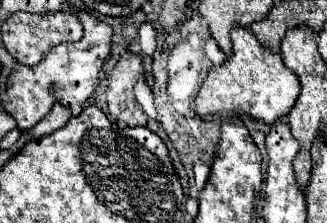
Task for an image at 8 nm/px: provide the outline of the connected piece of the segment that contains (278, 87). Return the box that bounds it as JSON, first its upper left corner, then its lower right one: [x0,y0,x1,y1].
[195,26,301,126]

